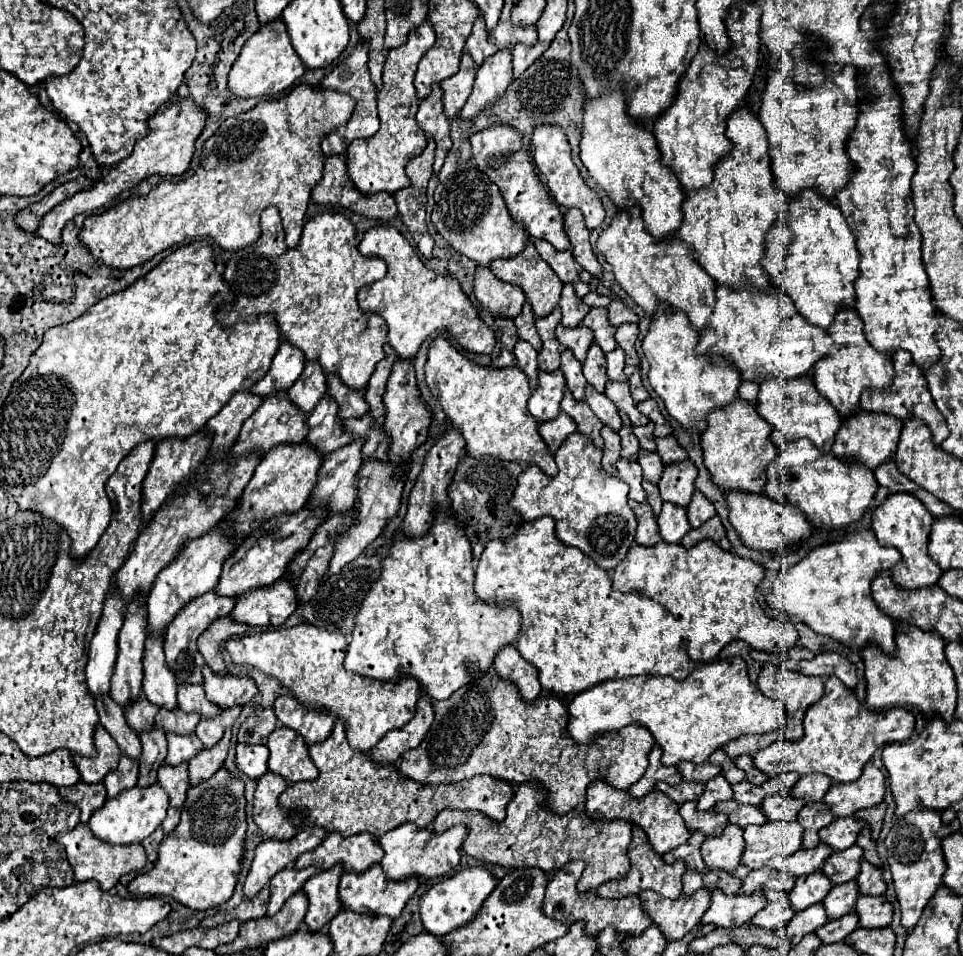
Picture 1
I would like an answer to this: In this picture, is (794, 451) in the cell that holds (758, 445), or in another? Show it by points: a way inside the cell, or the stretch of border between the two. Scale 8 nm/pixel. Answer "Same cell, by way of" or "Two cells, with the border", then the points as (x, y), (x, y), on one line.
Two cells, with the border (763, 493), (765, 484), (768, 480), (767, 468), (776, 460), (776, 455), (778, 455), (778, 449)

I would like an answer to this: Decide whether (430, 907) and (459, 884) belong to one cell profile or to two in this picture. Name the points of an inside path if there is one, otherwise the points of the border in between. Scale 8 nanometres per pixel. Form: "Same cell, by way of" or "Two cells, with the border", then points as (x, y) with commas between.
Same cell, by way of (439, 901)

